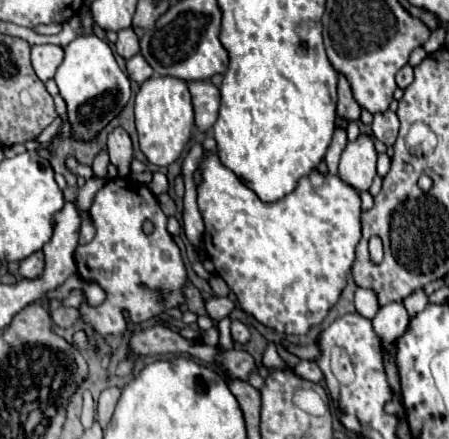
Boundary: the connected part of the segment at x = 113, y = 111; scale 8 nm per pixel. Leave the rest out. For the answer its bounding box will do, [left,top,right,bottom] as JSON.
[55,35,131,143]

